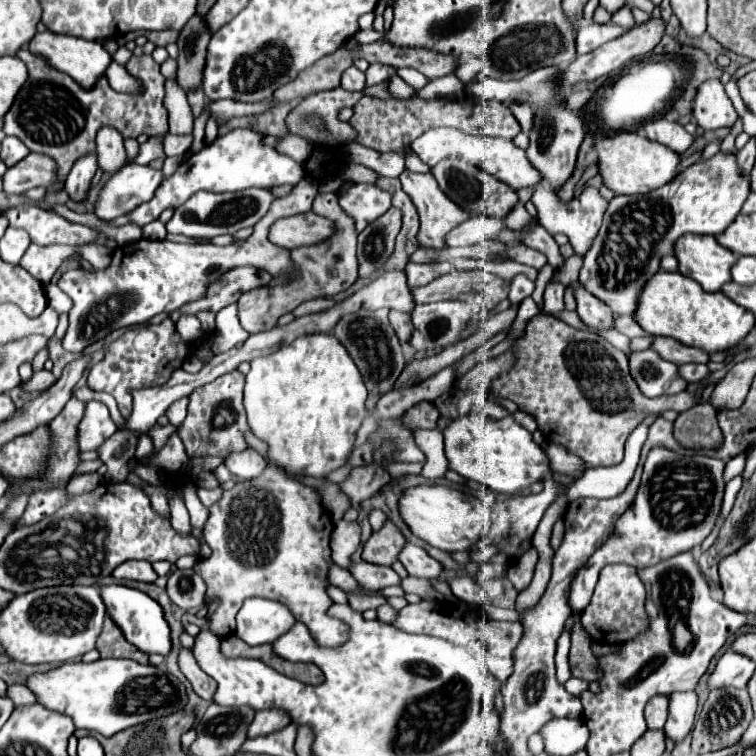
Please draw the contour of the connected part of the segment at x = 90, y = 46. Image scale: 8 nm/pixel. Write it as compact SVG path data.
M52 31L36 33L32 37L32 41L28 43L28 47L32 49L32 53L44 57L52 67L70 75L84 89L90 89L100 77L104 77L108 65L112 63L112 55L102 47L102 43L72 37L72 35L58 35L58 33L52 33Z

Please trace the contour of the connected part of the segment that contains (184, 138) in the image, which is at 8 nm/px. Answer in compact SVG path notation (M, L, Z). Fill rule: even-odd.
M166 133L164 137L164 153L168 157L172 155L184 155L190 147L192 147L192 135L174 135L174 133Z

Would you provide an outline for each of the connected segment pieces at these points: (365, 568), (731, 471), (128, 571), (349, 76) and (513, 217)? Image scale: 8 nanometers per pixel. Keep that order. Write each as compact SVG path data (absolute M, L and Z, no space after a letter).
M352 561L350 573L366 591L380 591L388 585L400 585L400 577L396 575L396 571L392 567L372 565L366 561L360 561L360 563Z
M740 453L740 457L734 457L734 461L728 461L726 463L726 469L724 469L724 483L728 483L730 479L738 477L744 469L744 459L746 459L746 453Z
M126 561L118 565L112 575L116 579L134 579L134 581L146 581L146 583L154 583L158 577L152 565L146 561Z
M348 67L342 75L342 87L350 91L362 91L364 89L364 73L356 67Z
M518 203L510 211L510 217L506 217L506 225L510 225L510 229L522 229L522 225L526 225L526 221L530 221L530 215L522 203Z

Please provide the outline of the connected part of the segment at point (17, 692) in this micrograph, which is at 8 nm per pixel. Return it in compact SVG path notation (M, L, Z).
M10 685L10 699L18 707L24 707L24 705L30 705L32 703L34 695L32 695L32 691L26 685Z

